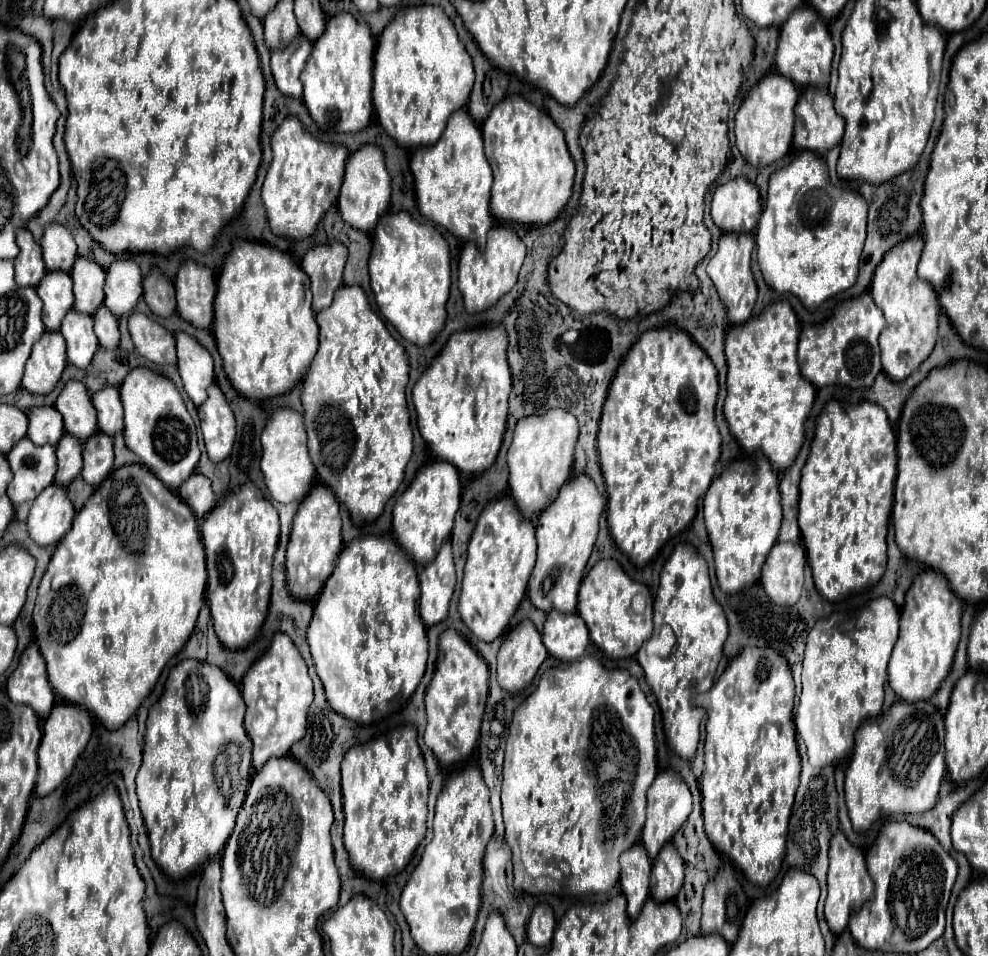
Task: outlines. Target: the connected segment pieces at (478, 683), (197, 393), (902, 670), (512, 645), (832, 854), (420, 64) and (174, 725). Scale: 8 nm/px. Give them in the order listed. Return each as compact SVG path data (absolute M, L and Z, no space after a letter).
M447 629L439 639L437 671L425 693L427 729L425 743L435 753L441 765L463 761L475 749L483 717L485 699L489 693L487 661L473 651L473 647L455 631Z
M175 333L177 365L183 387L195 405L207 399L207 387L213 383L213 359L209 351L191 335Z
M933 569L921 571L905 593L905 605L901 609L899 641L889 659L889 685L895 691L895 695L907 703L927 701L947 677L957 651L959 637L961 637L961 601L955 597L955 593L951 593L947 579L941 573Z
M523 619L501 643L497 655L497 679L503 689L517 693L531 683L539 665L547 659L547 649L539 631Z
M837 831L835 837L831 837L831 849L829 849L829 873L827 873L827 887L829 895L825 901L825 919L835 935L839 935L849 921L851 907L861 907L865 901L871 899L873 895L873 881L869 877L867 865L865 865L865 855L861 849L851 845L845 837L843 831Z
M421 5L421 7L405 7L401 9L393 21L383 29L379 41L377 41L377 51L375 51L375 63L373 63L373 107L375 107L375 113L377 113L377 119L381 123L381 127L403 147L423 147L423 145L435 145L435 141L439 141L441 133L443 133L443 125L447 123L447 117L455 111L455 109L461 109L465 107L467 103L467 97L471 93L471 87L473 87L473 79L475 79L475 73L473 73L473 63L471 63L471 57L469 53L465 51L465 47L461 45L459 37L457 37L457 31L451 23L451 19L443 13L441 7L437 5Z
M197 659L181 661L177 667L171 669L161 699L149 709L149 719L147 719L147 729L145 729L145 747L143 747L143 765L137 773L137 797L139 797L143 821L147 827L149 843L151 843L151 859L157 863L157 867L167 877L177 877L177 875L183 875L187 871L195 871L195 869L203 867L209 859L217 857L219 851L223 849L227 837L231 835L231 831L235 827L235 817L237 817L237 811L245 799L249 779L251 779L251 739L243 727L243 719L245 719L245 703L243 703L239 687L219 667L209 665L205 661L197 661Z

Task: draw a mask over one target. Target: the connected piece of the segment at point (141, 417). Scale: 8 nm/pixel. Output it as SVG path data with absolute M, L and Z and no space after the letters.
M135 367L125 377L119 393L125 413L125 447L133 451L141 463L151 469L151 473L155 473L155 477L169 485L171 491L177 491L179 485L195 471L195 465L199 461L197 429L185 409L177 387L165 375L159 375L147 367Z

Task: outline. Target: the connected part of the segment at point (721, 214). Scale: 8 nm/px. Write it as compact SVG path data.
M737 177L715 189L711 217L721 231L751 233L761 217L759 189L745 177Z

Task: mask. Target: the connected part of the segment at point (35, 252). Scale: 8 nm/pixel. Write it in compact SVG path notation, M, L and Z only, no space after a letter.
M25 227L19 229L15 237L19 245L19 255L15 259L15 281L23 287L37 287L41 277L47 273L41 257L41 247Z

